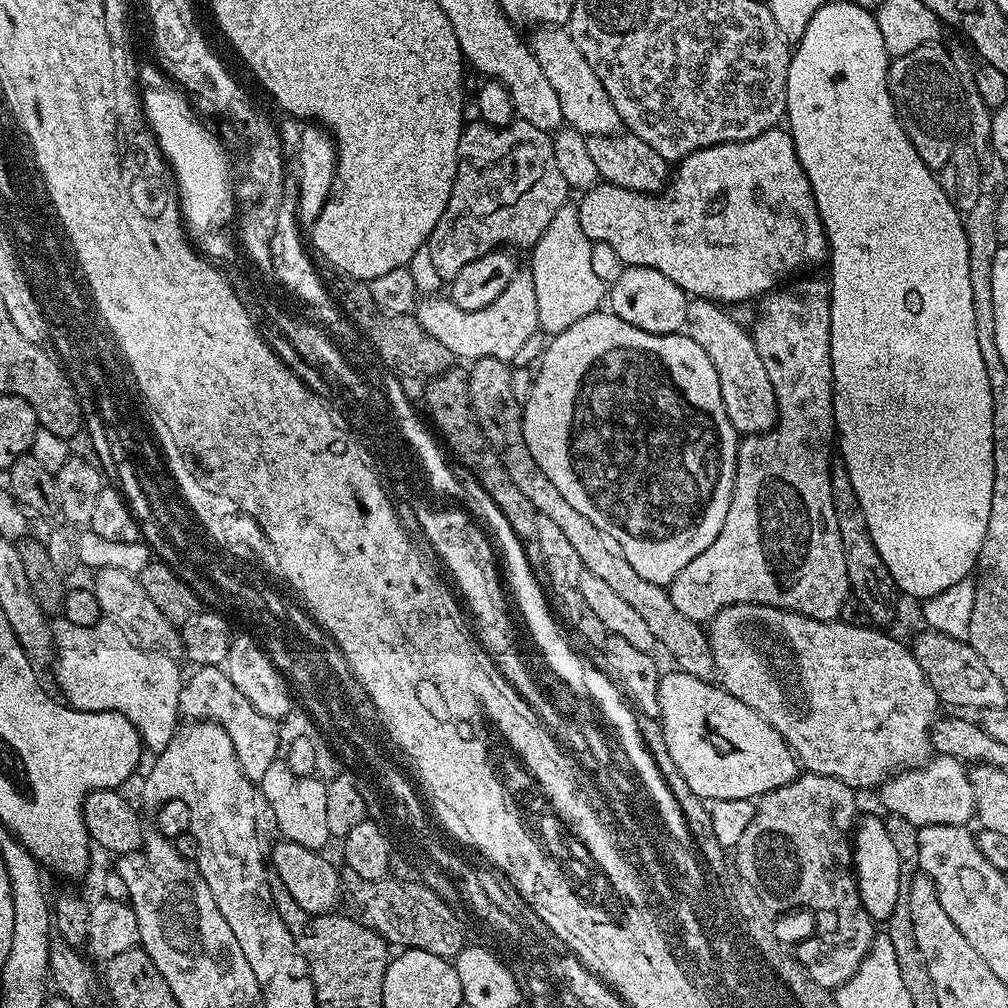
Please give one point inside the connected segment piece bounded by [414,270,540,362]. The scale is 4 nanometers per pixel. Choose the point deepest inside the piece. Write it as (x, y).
(498, 331)

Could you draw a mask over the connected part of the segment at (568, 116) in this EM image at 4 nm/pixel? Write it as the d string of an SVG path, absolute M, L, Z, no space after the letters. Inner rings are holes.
M540 26L530 36L530 47L538 58L538 66L546 73L550 86L558 93L558 102L562 102L564 124L578 130L586 137L610 136L621 131L620 115L610 102L610 94L598 82L598 74L590 70L590 62L582 58L582 50L574 46L574 38L564 26Z

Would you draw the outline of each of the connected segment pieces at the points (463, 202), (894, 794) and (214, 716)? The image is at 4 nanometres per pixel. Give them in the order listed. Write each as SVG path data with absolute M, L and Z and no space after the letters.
M519 118L503 126L483 122L465 123L458 142L458 170L450 190L450 202L446 202L446 210L442 210L442 218L438 218L438 226L434 226L426 245L430 250L430 259L438 269L438 278L442 282L450 282L458 270L474 262L474 258L482 258L482 254L505 246L532 249L538 238L542 238L546 226L550 226L550 218L554 218L554 214L558 214L560 207L569 199L568 195L570 189L566 178L562 178L558 171L549 133Z
M933 755L928 763L903 769L879 785L880 804L885 813L906 818L916 828L939 824L967 825L976 814L974 790L970 786L968 768L949 756Z
M219 664L214 666L199 665L192 677L185 679L180 685L180 697L178 706L181 717L185 721L212 721L220 724L230 736L240 763L242 774L245 778L258 782L270 766L277 763L282 752L282 740L280 744L280 732L277 721L266 718L266 714L258 714L250 702L246 702L245 696L230 682L230 678L224 673Z

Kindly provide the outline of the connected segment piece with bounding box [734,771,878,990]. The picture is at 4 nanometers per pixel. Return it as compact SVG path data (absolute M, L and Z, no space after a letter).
M810 771L797 774L790 782L786 782L786 786L765 792L756 800L754 819L735 847L734 868L740 871L739 879L756 888L757 897L769 909L803 908L811 909L816 914L832 912L836 925L829 936L812 935L794 948L795 958L805 968L809 978L818 986L831 990L843 986L858 970L858 966L862 966L862 958L866 958L872 949L872 939L878 935L877 925L870 914L866 914L866 906L862 906L852 863L854 825L858 820L856 796L857 789L846 786L846 782L838 782L838 778Z

